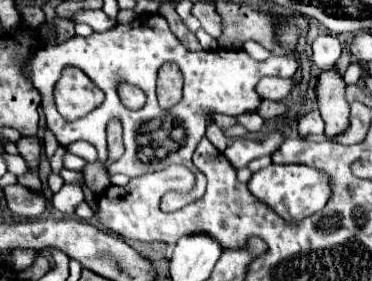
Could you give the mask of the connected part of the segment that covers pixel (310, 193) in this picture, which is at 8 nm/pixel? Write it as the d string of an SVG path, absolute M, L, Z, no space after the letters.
M269 164L267 168L255 172L249 178L247 188L261 204L273 208L275 214L281 216L289 224L301 222L309 214L319 212L325 206L325 202L329 200L329 180L327 180L327 176L309 168L309 166L297 166L297 164L289 164L289 166Z

